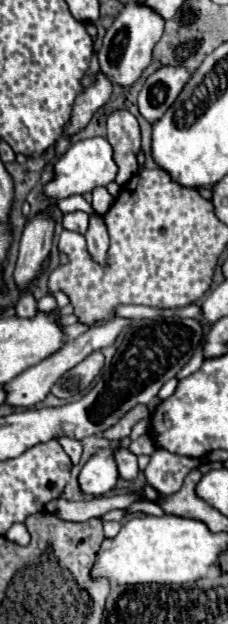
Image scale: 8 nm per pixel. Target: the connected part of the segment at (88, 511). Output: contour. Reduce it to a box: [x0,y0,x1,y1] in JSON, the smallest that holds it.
[42,490,144,522]

